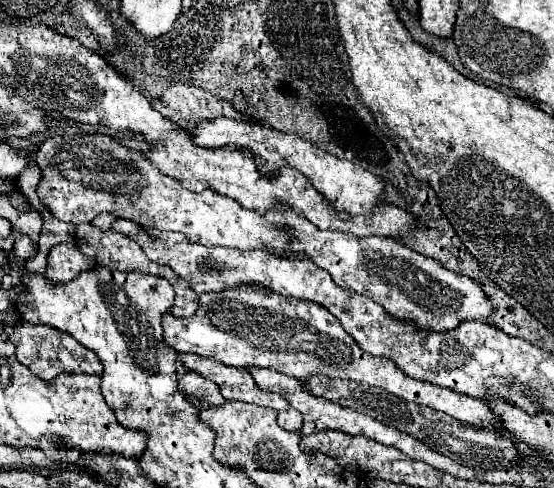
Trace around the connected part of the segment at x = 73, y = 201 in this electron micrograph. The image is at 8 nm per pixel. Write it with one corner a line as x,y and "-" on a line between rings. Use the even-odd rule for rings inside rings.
60,135
46,139
40,149
34,153
34,161
42,171
42,181
38,185
40,201
54,211
54,217
70,223
90,223
98,213
112,213
122,219
130,219
140,227
154,227
160,231
180,231
192,243
200,243
206,247
222,245
234,249
262,249
274,255
282,253
304,253
318,267
326,269
334,283
344,289
352,289
358,295
374,299
384,311
400,321
414,323
420,329
446,331
458,327
462,319
478,319
484,321
492,315
490,301
482,295
482,289
472,279
458,275
454,271
446,271
438,261
418,255
408,247
400,245
394,239
386,237
354,237
350,233
342,233
336,229
320,231
314,227
298,209
288,207
286,203
276,203
264,215
244,209
238,201
220,195
216,191
194,193
178,185
178,181
160,173
142,153
126,151
126,147
114,143
114,139
104,135

